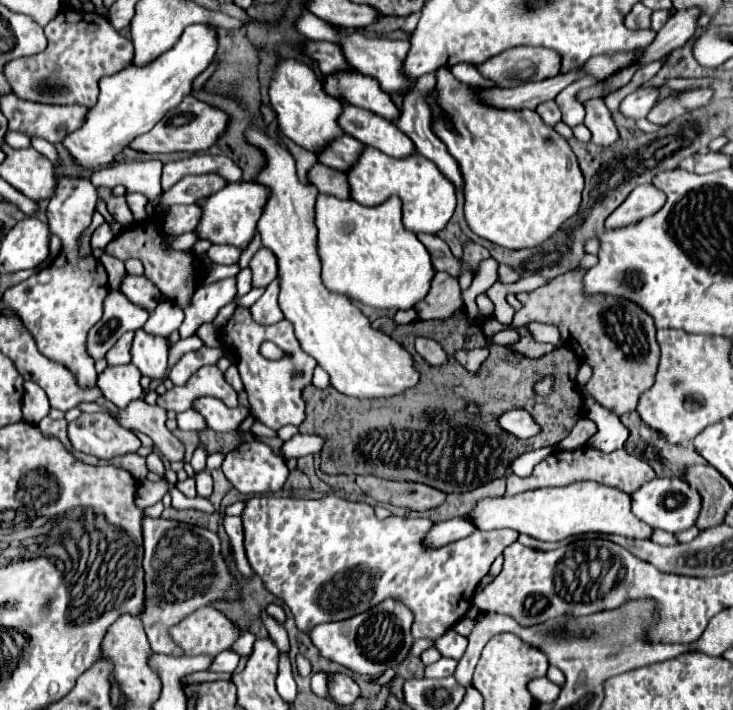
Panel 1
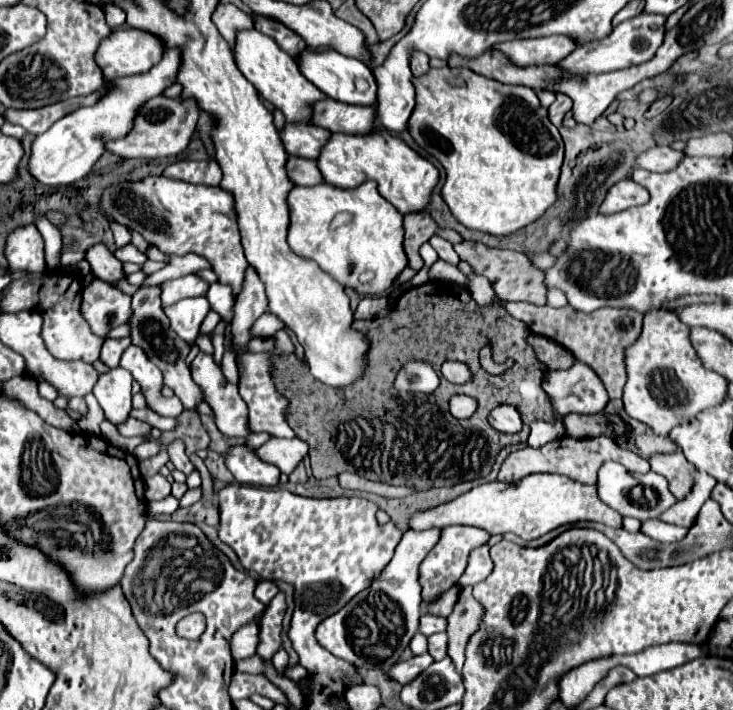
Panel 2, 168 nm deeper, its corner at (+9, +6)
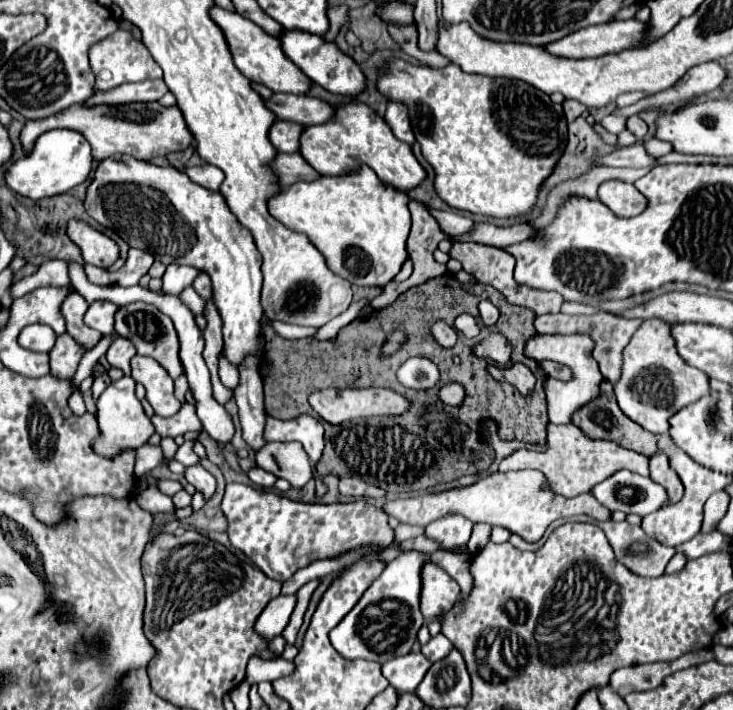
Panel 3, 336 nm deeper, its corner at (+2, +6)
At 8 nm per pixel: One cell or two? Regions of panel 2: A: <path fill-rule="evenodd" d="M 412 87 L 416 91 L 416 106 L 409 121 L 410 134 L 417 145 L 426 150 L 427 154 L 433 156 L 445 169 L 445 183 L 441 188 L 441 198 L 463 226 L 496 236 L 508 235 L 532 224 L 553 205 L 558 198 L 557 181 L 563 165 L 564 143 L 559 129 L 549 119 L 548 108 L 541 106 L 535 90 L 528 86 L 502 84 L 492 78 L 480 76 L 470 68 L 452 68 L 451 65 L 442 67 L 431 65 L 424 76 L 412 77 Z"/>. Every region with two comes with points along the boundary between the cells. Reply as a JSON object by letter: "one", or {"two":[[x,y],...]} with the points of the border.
{"A":"one"}

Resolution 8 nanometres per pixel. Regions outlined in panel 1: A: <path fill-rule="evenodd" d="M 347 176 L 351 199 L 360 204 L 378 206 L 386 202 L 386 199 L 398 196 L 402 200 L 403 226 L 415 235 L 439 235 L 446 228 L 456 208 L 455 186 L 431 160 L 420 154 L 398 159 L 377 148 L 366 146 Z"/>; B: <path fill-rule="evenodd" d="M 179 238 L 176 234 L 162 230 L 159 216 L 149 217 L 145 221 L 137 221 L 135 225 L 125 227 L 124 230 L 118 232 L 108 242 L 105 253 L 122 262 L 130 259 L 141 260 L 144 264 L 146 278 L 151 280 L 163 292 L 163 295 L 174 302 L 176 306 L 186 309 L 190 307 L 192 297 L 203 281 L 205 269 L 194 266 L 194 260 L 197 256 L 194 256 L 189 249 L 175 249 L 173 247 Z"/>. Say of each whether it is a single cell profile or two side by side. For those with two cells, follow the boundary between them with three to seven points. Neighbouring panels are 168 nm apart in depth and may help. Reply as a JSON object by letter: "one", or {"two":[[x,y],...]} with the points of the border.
{"A":"one","B":"one"}

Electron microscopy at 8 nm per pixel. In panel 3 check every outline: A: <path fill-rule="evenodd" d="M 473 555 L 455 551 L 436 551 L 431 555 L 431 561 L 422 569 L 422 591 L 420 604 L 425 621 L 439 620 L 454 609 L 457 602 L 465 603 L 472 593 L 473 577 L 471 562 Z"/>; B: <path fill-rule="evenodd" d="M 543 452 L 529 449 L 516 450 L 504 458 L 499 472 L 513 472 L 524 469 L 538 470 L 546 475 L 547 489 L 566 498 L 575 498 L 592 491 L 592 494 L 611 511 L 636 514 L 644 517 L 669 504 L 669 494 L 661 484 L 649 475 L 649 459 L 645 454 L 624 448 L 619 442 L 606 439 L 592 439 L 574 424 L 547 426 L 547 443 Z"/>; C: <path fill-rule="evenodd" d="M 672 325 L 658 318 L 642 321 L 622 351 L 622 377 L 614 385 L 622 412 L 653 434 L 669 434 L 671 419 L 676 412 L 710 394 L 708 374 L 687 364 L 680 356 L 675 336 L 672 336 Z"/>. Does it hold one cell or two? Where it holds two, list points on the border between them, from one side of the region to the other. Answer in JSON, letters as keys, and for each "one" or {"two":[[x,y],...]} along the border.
{"A":{"two":[[431,561],[438,563],[455,580],[460,588],[459,600]]},"B":{"two":[[649,475],[642,475],[625,468],[618,469],[600,481],[592,490]]},"C":"one"}

